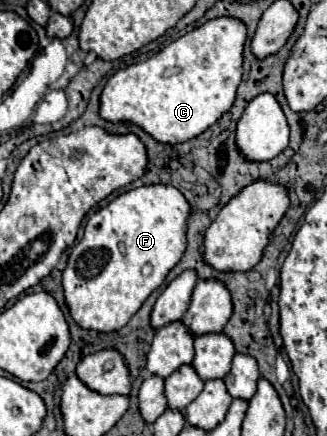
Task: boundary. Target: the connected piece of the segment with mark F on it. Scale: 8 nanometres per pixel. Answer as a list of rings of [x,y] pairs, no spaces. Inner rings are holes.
[[[143,185],[95,211],[63,271],[63,295],[81,329],[111,333],[127,325],[143,301],[165,281],[185,251],[189,203],[171,185]]]

